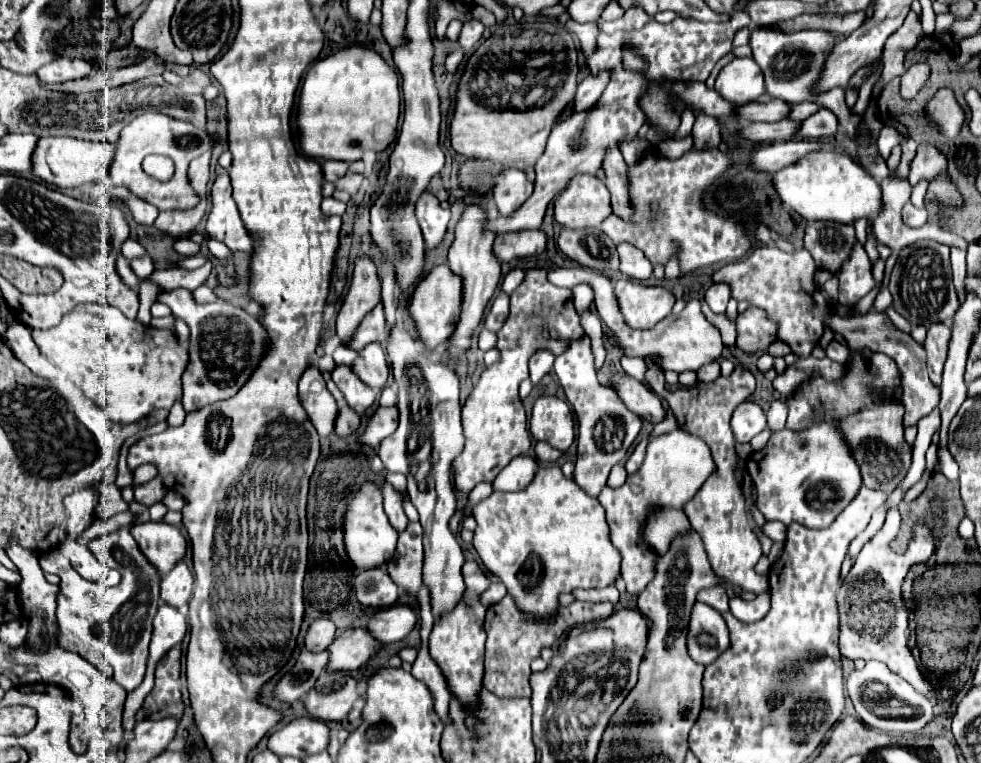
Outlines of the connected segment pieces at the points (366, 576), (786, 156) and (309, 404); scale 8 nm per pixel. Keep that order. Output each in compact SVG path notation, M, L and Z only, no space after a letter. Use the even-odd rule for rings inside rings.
M385 566L363 570L355 580L355 594L367 606L393 606L399 598L397 584L389 578Z
M785 140L785 142L773 142L771 146L763 146L753 156L753 168L765 170L769 174L779 172L785 166L795 164L805 154L821 150L823 146L812 140Z
M309 364L305 374L301 376L299 382L299 398L309 414L309 420L313 422L317 434L321 438L329 436L335 428L335 418L337 418L337 402L325 388L325 380L315 364Z

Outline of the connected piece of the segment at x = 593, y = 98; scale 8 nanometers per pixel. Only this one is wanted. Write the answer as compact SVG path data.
M601 70L601 74L589 74L577 88L577 96L575 96L575 112L581 112L581 110L589 110L597 100L599 96L603 94L605 86L609 84L609 74L611 70Z

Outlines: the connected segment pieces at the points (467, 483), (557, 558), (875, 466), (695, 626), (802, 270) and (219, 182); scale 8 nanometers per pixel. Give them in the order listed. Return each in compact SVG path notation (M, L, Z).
M529 270L525 282L511 294L511 312L497 336L501 360L483 370L481 380L463 404L461 416L465 430L465 448L451 464L455 488L463 494L469 494L479 482L493 482L495 476L515 456L525 454L531 448L527 416L519 400L517 388L525 378L529 378L527 362L535 350L549 348L555 354L561 354L569 340L583 336L579 314L573 306L571 290L563 290L549 284L545 270Z
M539 468L535 480L521 492L493 492L485 502L473 508L477 530L473 546L485 568L493 572L513 596L515 606L541 622L553 622L559 610L559 594L577 588L605 588L615 584L621 574L619 550L611 544L605 510L597 498L587 496L573 478L565 478L561 468Z
M885 400L885 404L875 404L873 408L859 410L857 414L847 416L839 428L843 428L849 446L853 448L853 456L861 468L863 486L883 492L893 492L899 482L905 478L911 466L911 444L905 444L903 436L903 408L901 404L893 404L893 400Z
M697 602L689 622L689 654L695 662L707 666L729 648L729 630L723 616L707 604Z
M755 248L747 258L731 262L713 274L713 282L723 282L731 288L735 300L747 300L753 306L767 310L769 318L779 324L779 340L787 342L795 354L801 356L803 344L817 344L823 334L823 322L829 314L829 302L825 294L815 286L813 274L817 266L811 254L803 248L795 254L787 254L779 248Z
M219 174L211 188L211 210L207 214L205 230L209 238L223 242L231 252L251 252L253 238L241 224L235 200L231 196L231 180L227 174Z

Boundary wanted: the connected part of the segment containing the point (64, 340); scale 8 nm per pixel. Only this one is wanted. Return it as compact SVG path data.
M79 304L79 306L75 306L75 310L71 310L71 312L61 320L61 324L57 324L57 326L53 326L53 328L49 328L49 330L33 330L33 340L35 340L35 344L39 346L39 350L47 356L47 362L49 362L51 376L45 378L45 380L53 380L55 390L63 390L63 388L71 390L74 383L89 399L93 400L95 404L99 404L99 406L107 412L109 420L115 422L115 424L125 426L125 424L139 422L141 418L149 416L153 410L171 408L171 406L181 398L181 376L183 376L183 372L185 372L185 368L187 368L187 364L189 364L187 346L181 346L181 344L179 344L175 332L171 332L171 330L157 330L157 328L145 326L145 324L141 324L141 322L137 322L137 320L129 320L129 318L125 318L117 308L113 308L113 306L109 306L109 304Z

